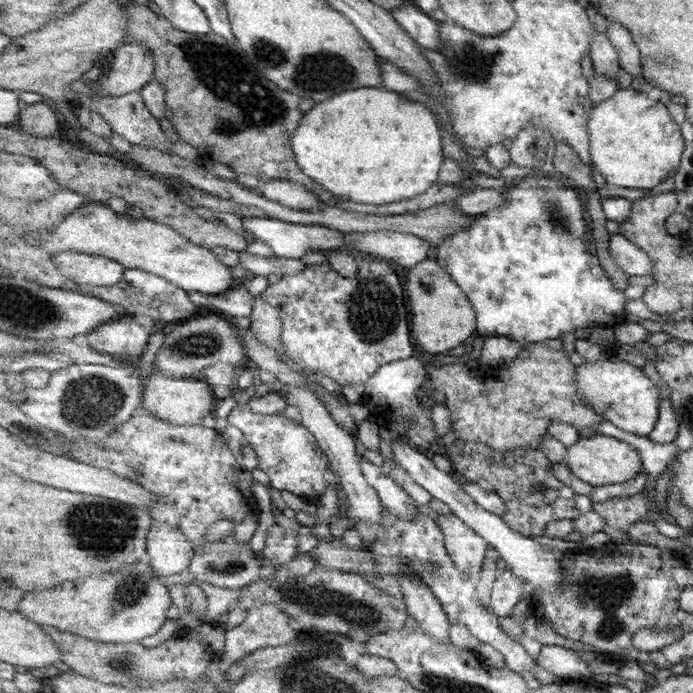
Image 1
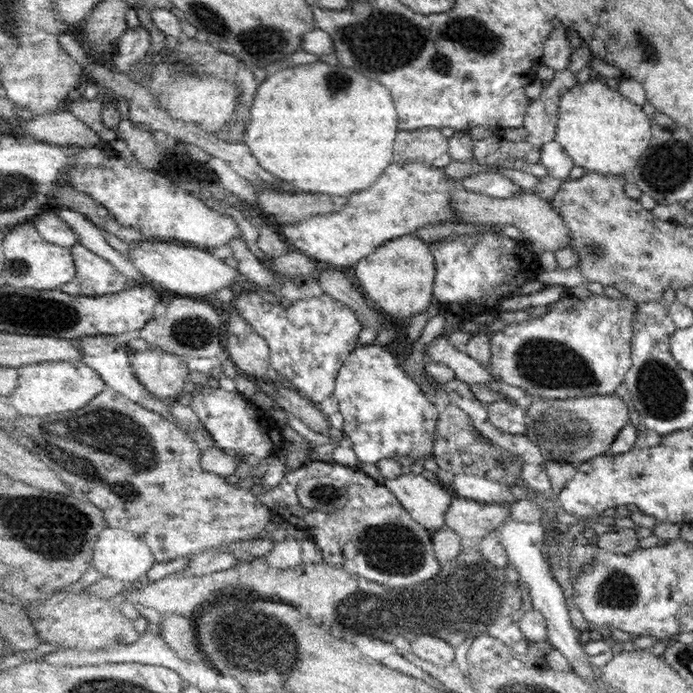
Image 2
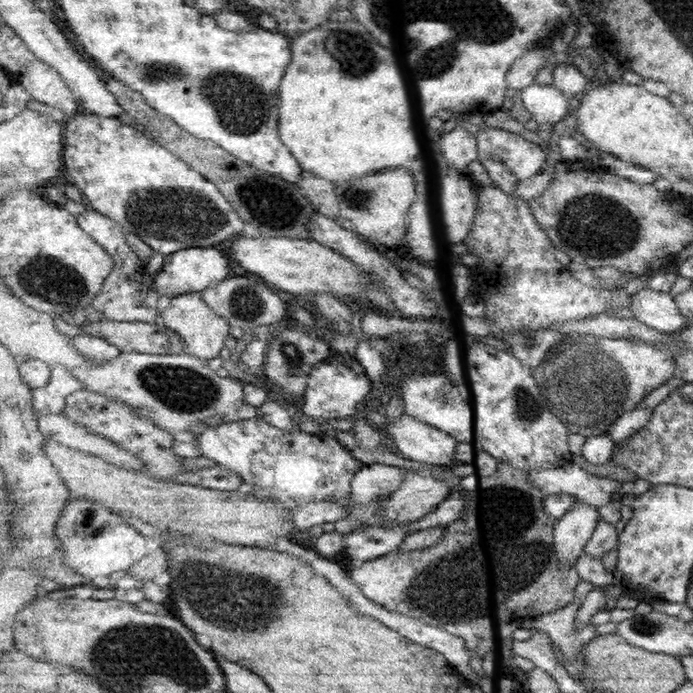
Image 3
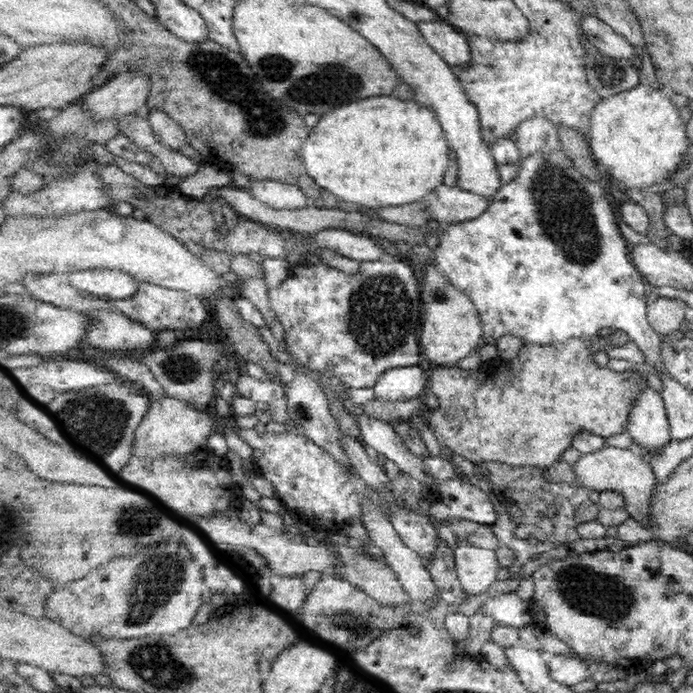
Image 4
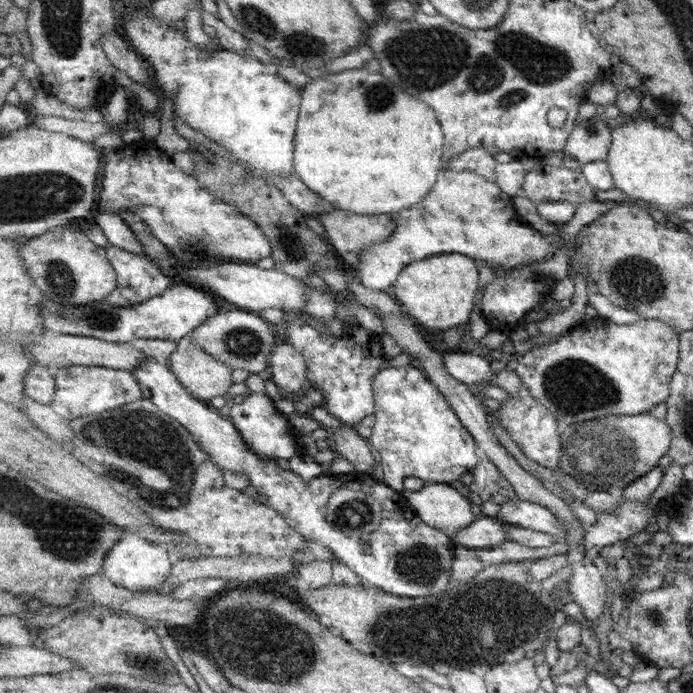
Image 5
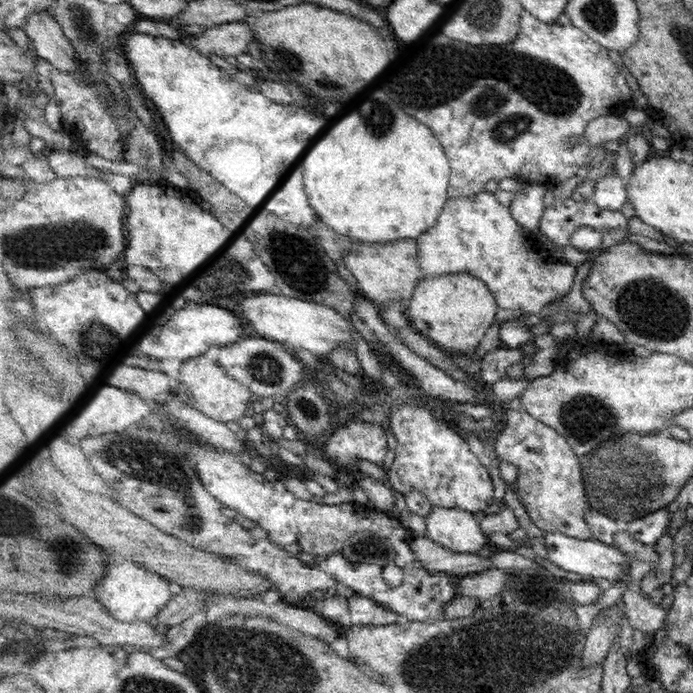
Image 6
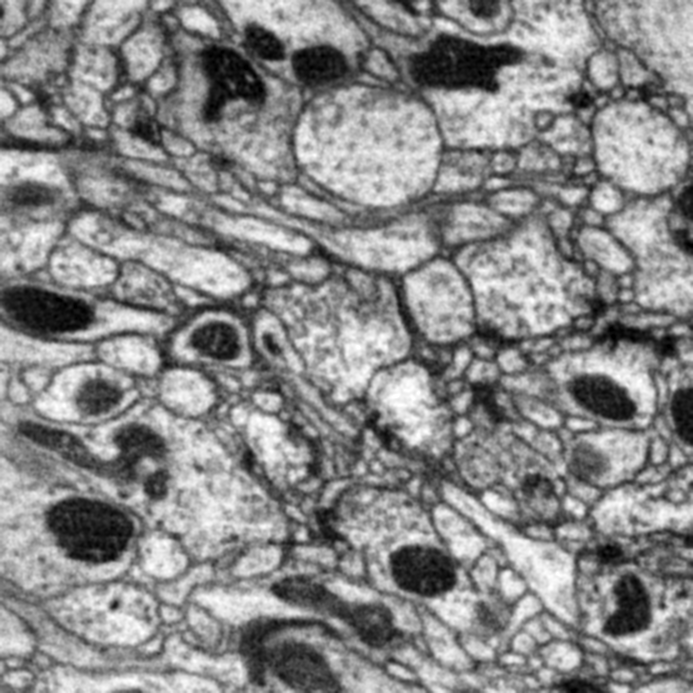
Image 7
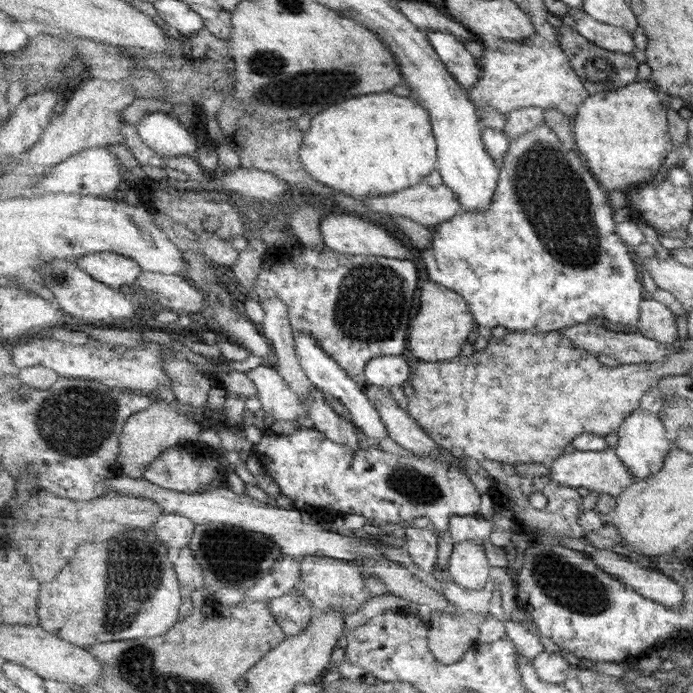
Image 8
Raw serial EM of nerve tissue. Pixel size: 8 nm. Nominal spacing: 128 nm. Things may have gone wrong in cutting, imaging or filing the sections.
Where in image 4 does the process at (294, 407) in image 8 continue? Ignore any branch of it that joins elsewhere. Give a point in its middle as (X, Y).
(273, 392)

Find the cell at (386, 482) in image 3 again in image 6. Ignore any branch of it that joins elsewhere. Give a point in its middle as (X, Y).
(371, 548)

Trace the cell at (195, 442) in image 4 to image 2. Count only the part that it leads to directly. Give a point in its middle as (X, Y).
(164, 374)

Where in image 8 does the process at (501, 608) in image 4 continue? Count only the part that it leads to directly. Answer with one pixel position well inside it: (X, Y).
(481, 600)

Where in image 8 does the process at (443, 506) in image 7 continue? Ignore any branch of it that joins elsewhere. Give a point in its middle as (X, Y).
(469, 567)

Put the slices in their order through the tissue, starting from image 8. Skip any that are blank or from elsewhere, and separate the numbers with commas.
8, 4, 1, 7, 2, 5, 6, 3

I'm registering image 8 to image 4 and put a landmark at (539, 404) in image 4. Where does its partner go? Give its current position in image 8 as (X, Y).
(529, 399)

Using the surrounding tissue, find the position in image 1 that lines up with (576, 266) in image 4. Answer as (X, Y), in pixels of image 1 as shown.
(566, 263)

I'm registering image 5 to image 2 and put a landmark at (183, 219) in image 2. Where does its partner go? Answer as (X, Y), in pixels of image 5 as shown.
(225, 229)

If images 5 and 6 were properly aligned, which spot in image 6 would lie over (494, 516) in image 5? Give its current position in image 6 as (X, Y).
(511, 547)

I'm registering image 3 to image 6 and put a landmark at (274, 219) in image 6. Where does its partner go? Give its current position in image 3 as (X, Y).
(245, 159)

